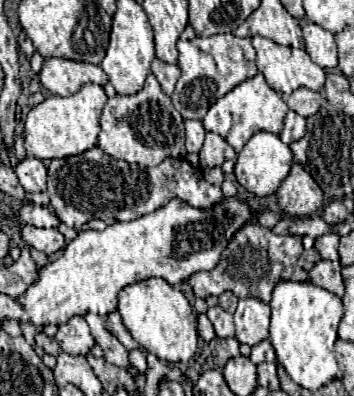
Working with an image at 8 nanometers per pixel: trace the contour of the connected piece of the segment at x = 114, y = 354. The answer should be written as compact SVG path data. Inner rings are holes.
M86 314L84 318L86 318L86 322L88 322L90 330L92 330L94 340L102 346L104 358L106 358L110 364L114 364L114 366L126 368L126 370L130 372L130 376L136 378L140 372L130 364L130 360L128 360L128 350L104 328L104 326L106 326L106 324L104 324L106 320L104 320L102 316L98 316L98 314Z

